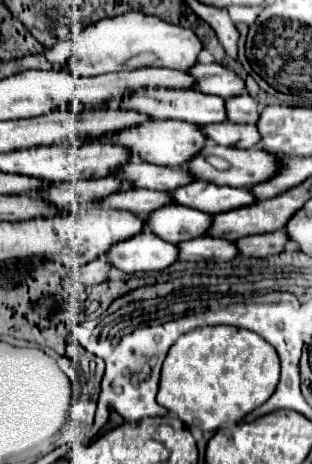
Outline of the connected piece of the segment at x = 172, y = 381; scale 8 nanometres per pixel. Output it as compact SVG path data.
M214 325L214 327L200 327L184 333L168 351L168 357L162 367L158 403L172 413L176 413L188 427L196 425L202 431L214 431L224 425L240 421L246 413L254 411L262 403L266 403L272 393L276 391L280 379L280 357L276 349L264 341L260 335L230 327L230 325Z

